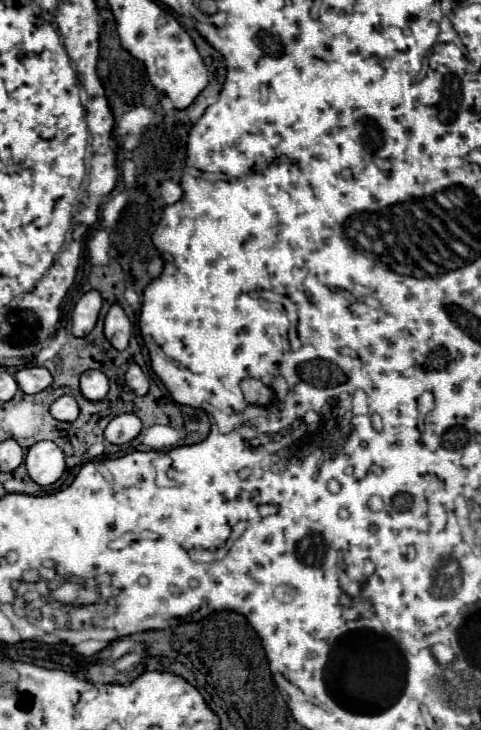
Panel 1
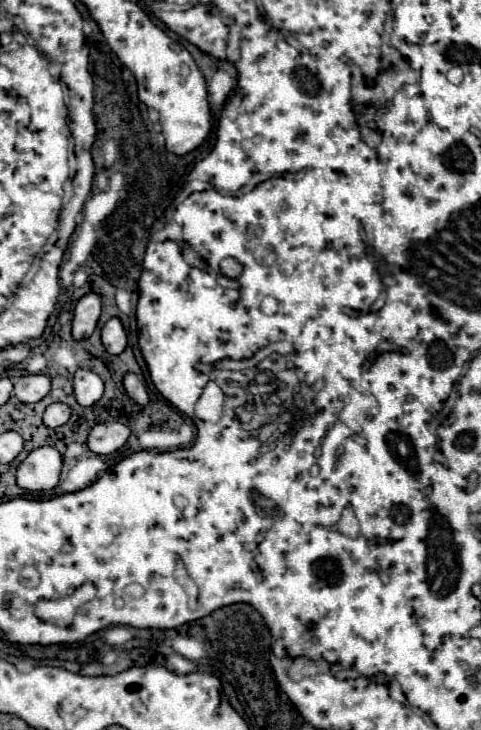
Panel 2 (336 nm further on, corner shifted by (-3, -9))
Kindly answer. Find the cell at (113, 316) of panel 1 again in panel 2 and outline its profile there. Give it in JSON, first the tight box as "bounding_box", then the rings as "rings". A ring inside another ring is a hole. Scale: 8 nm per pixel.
{"bounding_box":[102,317,126,355],"rings":[[[112,317],[102,327],[102,343],[108,353],[120,355],[126,349],[126,331],[118,317]]]}

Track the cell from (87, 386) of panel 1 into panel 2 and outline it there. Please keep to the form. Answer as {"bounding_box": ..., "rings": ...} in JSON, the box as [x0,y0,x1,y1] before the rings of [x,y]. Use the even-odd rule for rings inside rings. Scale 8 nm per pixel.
{"bounding_box":[74,369,104,407],"rings":[[[78,369],[74,373],[74,397],[82,407],[92,407],[104,393],[104,381],[86,369]]]}

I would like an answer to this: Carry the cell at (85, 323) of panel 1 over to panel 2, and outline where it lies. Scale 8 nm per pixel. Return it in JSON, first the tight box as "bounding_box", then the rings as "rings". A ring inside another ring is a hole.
{"bounding_box":[72,293,100,339],"rings":[[[96,293],[84,295],[74,309],[72,337],[74,339],[88,339],[98,325],[98,317],[100,317],[100,297]]]}

